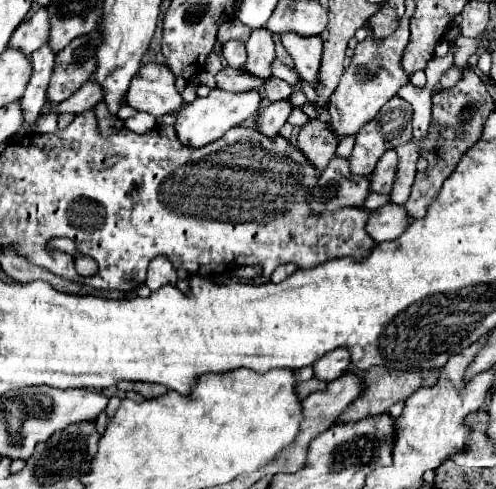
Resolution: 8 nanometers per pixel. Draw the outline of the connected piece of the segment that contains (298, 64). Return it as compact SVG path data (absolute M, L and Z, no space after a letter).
M285 33L281 37L283 47L295 61L295 71L303 81L307 81L313 89L319 85L319 69L323 57L323 41L321 37L295 37L293 33Z

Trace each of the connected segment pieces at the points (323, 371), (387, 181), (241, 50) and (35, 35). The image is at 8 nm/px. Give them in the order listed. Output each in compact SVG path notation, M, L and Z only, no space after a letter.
M345 347L333 349L331 353L323 355L315 361L315 375L325 381L333 381L345 373L345 369L351 365L351 353Z
M389 149L379 159L379 165L375 167L375 171L371 173L371 191L389 193L397 177L397 165L399 165L399 155L395 149Z
M227 41L227 43L223 45L223 57L227 59L227 63L229 63L231 67L243 69L243 67L245 67L245 61L247 61L245 43L243 43L243 41Z
M41 7L31 19L25 19L13 33L9 47L13 49L23 49L23 53L31 55L35 49L45 45L49 41L51 33L51 23L47 17L47 9Z

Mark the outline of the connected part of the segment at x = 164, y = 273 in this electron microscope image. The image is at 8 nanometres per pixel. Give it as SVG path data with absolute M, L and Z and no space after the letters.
M157 257L149 263L149 271L147 271L147 281L145 285L151 291L161 289L163 285L177 285L177 273L171 267L171 263L165 257Z

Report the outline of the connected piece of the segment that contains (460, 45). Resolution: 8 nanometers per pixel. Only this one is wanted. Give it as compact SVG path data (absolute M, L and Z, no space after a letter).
M457 37L455 39L455 43L453 43L453 55L455 55L455 67L465 67L467 65L467 61L469 61L469 57L477 51L477 47L479 47L479 41L475 41L475 39L471 39L471 37Z

